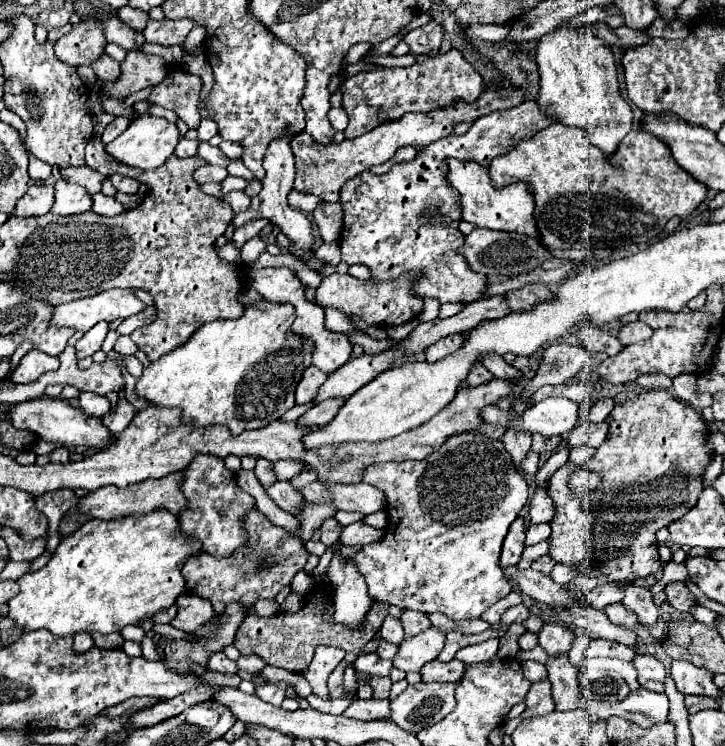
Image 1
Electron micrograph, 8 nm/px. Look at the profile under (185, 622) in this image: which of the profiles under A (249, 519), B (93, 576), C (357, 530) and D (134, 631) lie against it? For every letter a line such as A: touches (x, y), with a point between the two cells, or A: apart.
A: touches (203, 598)
B: touches (178, 596)
C: apart
D: apart

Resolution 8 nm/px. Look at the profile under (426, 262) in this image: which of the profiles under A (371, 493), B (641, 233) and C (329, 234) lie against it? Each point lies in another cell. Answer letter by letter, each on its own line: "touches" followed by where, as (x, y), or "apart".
A: apart
B: touches (519, 143)
C: touches (342, 218)

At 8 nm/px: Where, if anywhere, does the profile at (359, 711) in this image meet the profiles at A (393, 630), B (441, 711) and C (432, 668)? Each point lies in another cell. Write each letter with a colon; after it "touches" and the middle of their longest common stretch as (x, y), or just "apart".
A: apart
B: touches (389, 709)
C: apart

